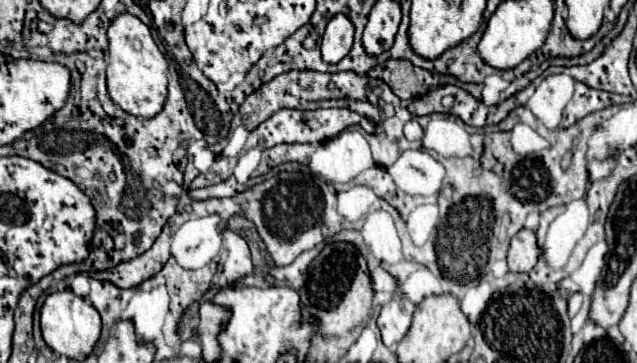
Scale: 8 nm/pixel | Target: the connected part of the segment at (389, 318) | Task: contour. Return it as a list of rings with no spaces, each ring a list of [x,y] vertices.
[[[391,299],[381,307],[381,313],[377,317],[377,327],[387,347],[395,347],[405,337],[411,325],[413,311],[415,305],[407,299]]]

